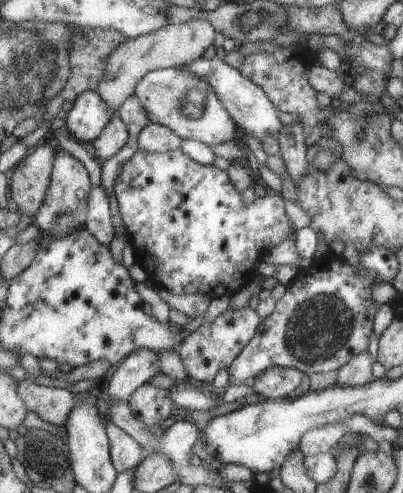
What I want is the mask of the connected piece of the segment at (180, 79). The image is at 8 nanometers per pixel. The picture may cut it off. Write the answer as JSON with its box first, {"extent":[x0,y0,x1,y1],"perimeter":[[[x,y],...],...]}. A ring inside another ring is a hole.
{"extent":[135,65,237,148],"perimeter":[[[186,65],[149,71],[135,93],[152,123],[169,127],[184,140],[198,140],[211,148],[236,139],[237,123],[209,82],[196,77]]]}

